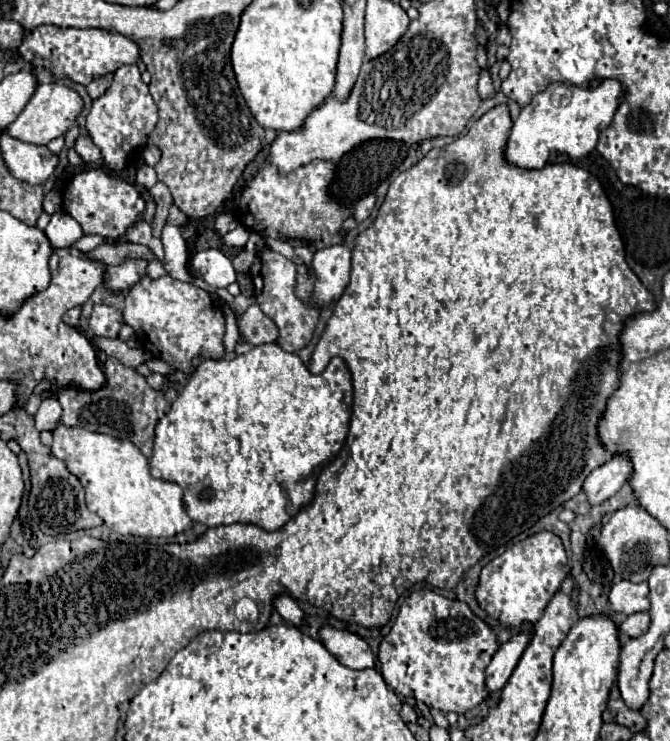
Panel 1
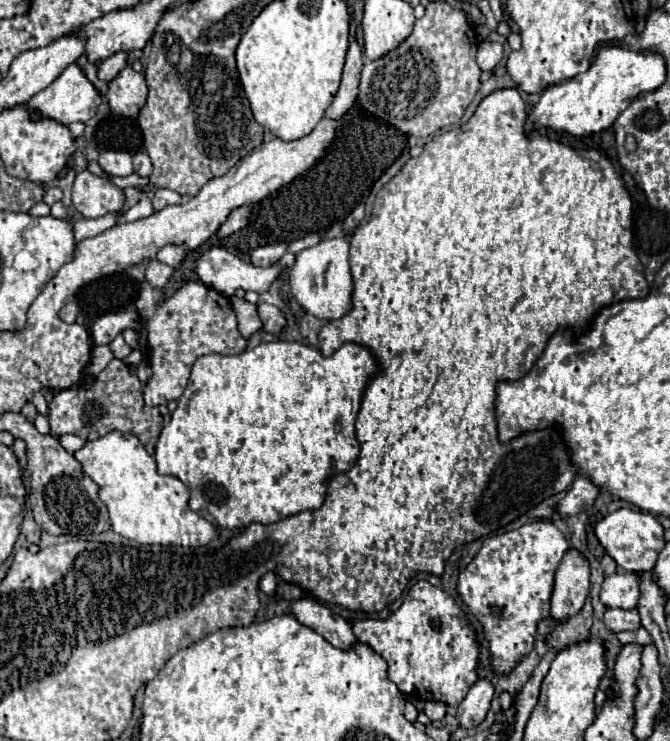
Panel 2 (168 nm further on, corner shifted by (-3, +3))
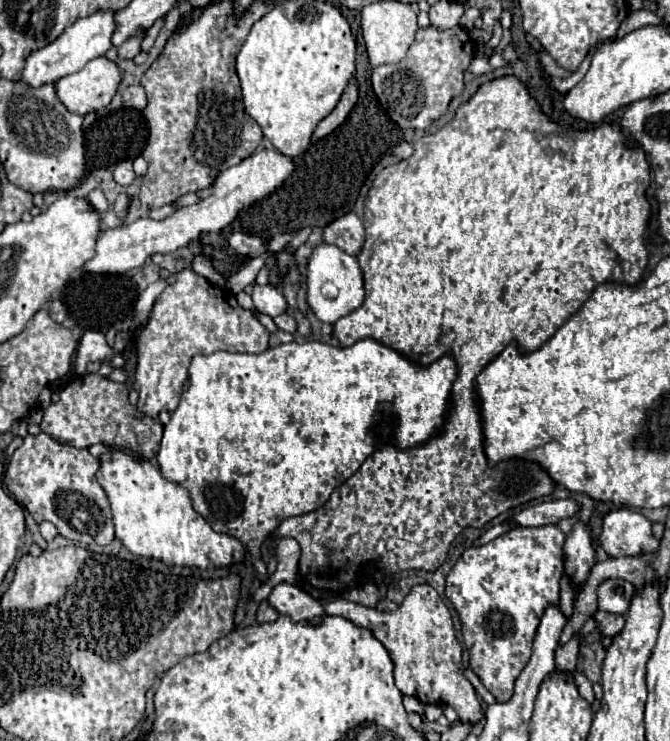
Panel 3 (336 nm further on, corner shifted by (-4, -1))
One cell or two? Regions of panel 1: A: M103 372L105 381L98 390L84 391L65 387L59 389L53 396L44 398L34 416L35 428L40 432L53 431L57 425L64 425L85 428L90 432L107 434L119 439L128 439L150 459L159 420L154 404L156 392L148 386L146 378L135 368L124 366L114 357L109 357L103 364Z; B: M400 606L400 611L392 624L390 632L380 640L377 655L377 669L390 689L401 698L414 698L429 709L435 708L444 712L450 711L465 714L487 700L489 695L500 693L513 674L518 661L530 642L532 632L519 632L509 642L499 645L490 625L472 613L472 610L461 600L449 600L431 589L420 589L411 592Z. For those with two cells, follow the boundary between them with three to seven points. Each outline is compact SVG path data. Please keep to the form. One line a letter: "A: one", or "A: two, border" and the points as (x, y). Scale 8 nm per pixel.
A: two, border (54, 394), (61, 408), (61, 414), (57, 419), (58, 424)
B: two, border (499, 645), (484, 671), (484, 689), (488, 695)

